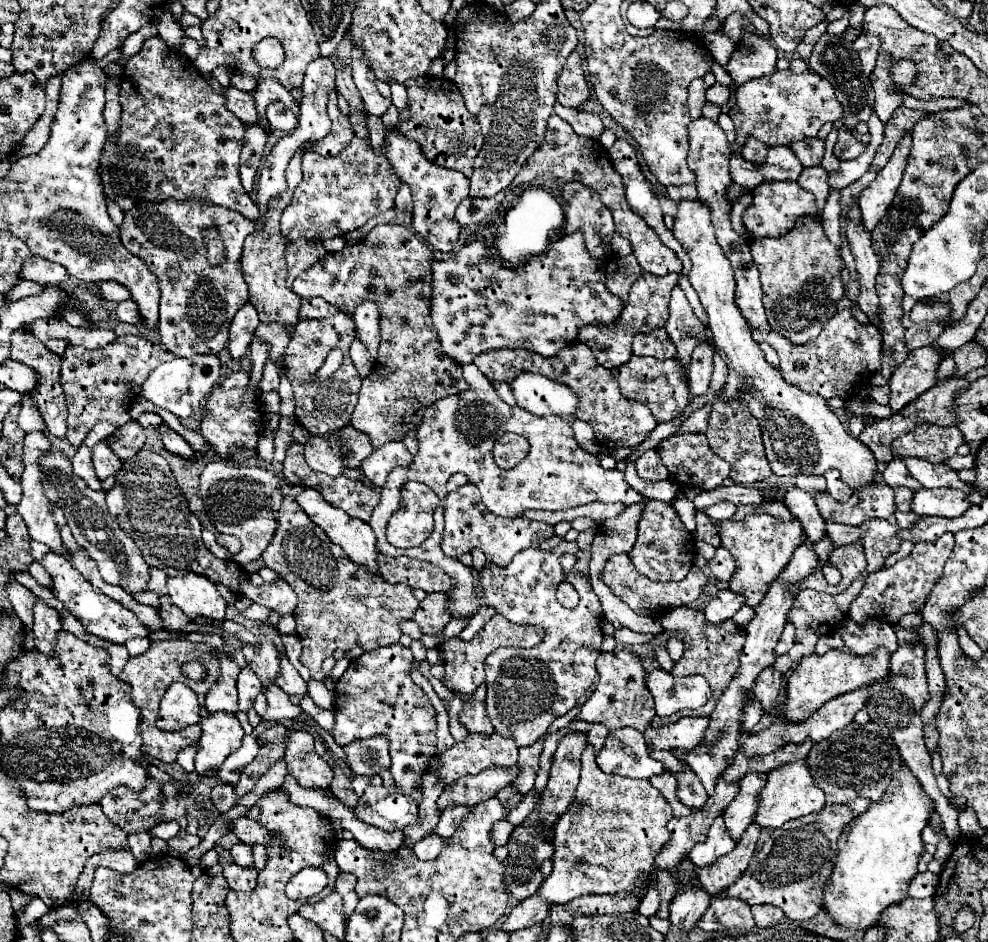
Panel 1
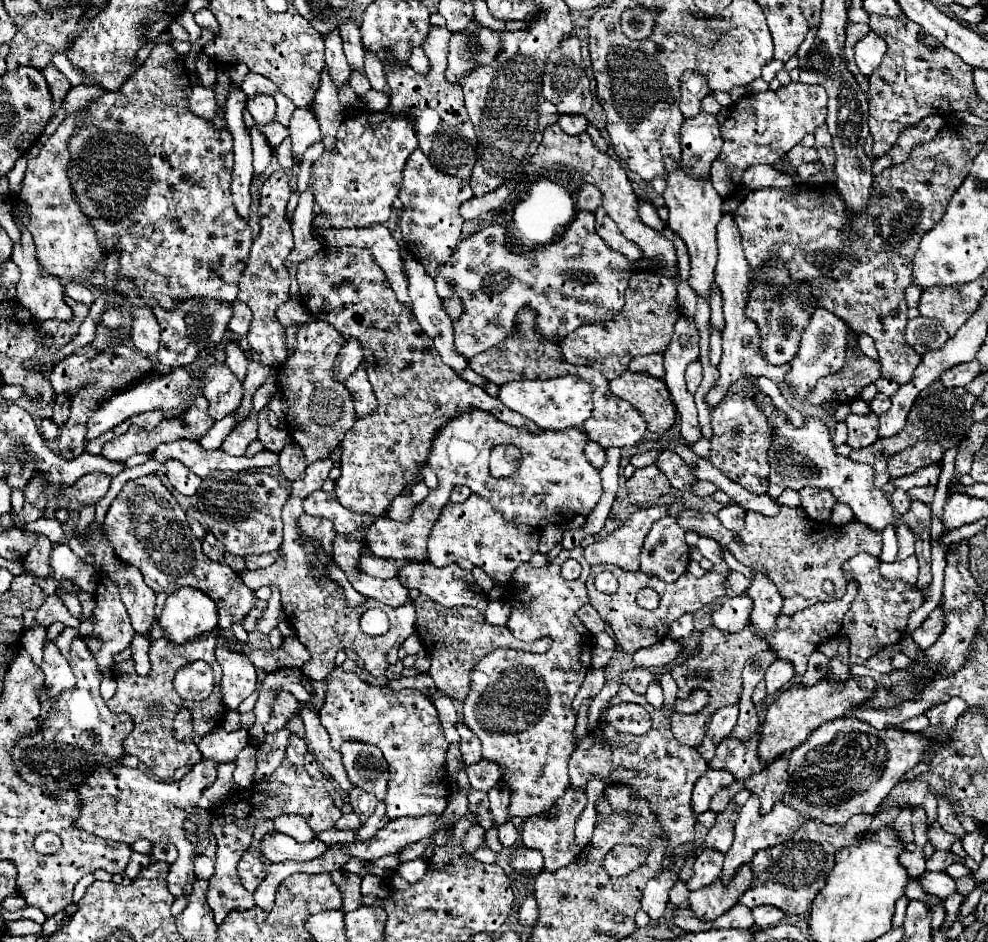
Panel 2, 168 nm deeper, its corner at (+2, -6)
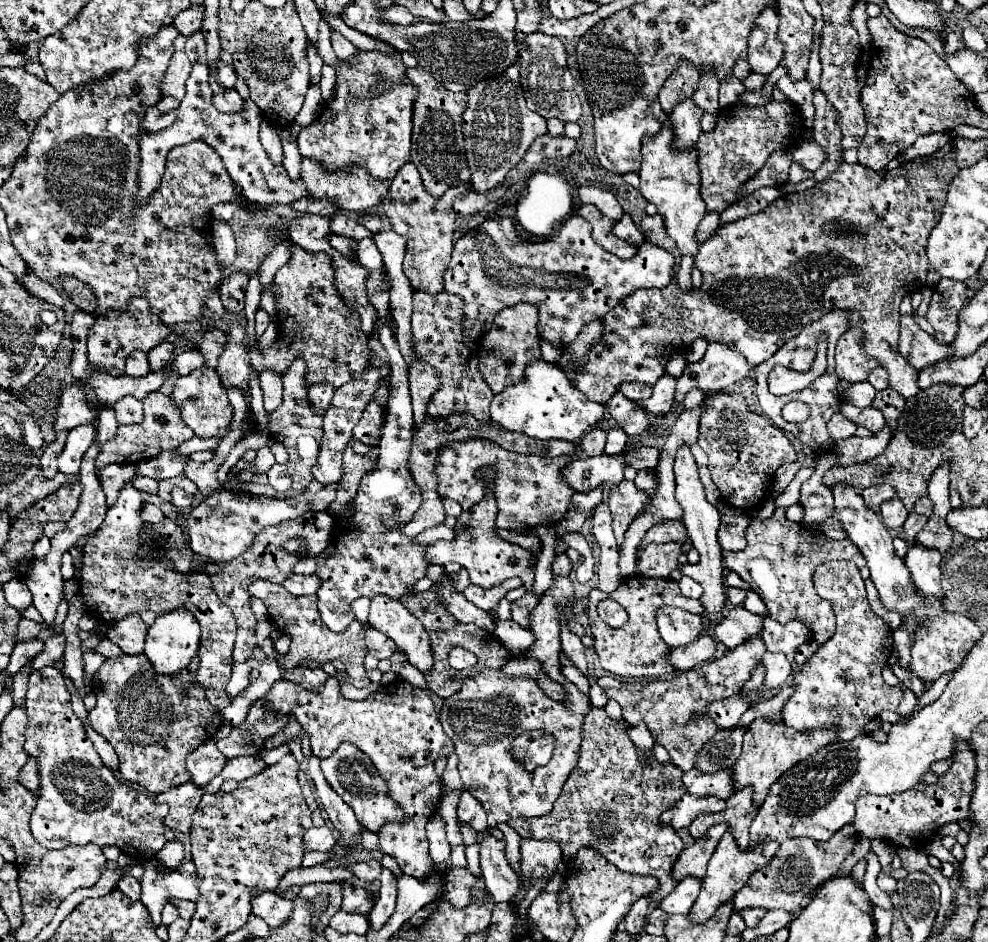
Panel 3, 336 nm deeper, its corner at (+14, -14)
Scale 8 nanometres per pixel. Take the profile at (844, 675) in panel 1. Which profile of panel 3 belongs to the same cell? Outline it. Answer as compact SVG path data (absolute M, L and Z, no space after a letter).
M754 720L750 724L750 728L744 734L744 746L742 746L742 754L740 758L734 762L732 766L732 782L734 782L734 790L742 790L744 786L752 786L754 788L754 796L752 802L756 808L760 808L770 792L770 786L792 766L808 760L810 756L814 756L822 746L830 744L834 740L834 730L812 730L810 734L798 734L794 730L790 730L788 726L774 724L770 726L770 722L762 722L762 720Z

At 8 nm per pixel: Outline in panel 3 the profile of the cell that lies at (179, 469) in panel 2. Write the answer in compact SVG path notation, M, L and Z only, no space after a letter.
M176 488L176 490L172 492L172 504L174 504L176 508L192 508L192 506L198 504L198 500L196 500L192 494Z

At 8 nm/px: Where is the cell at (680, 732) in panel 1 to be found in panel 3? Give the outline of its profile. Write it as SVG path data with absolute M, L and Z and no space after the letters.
M730 696L724 698L722 702L714 702L710 706L710 718L714 718L716 726L720 730L734 728L740 720L740 716L750 708L750 700L746 696Z

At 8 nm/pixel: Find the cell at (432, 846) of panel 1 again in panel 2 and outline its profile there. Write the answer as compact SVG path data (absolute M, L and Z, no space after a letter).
M416 858L416 860L410 860L410 862L402 862L398 866L398 874L402 878L406 878L408 882L418 882L426 872L426 860L424 858Z

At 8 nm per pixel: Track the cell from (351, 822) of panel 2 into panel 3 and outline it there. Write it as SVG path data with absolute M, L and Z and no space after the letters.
M328 826L306 830L302 836L302 842L304 842L306 850L316 850L316 852L328 852L336 844L332 828L328 828Z

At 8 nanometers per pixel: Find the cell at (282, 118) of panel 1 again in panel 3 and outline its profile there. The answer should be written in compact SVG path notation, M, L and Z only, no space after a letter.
M222 90L220 94L212 96L212 104L218 112L238 112L242 108L242 96L236 90Z

